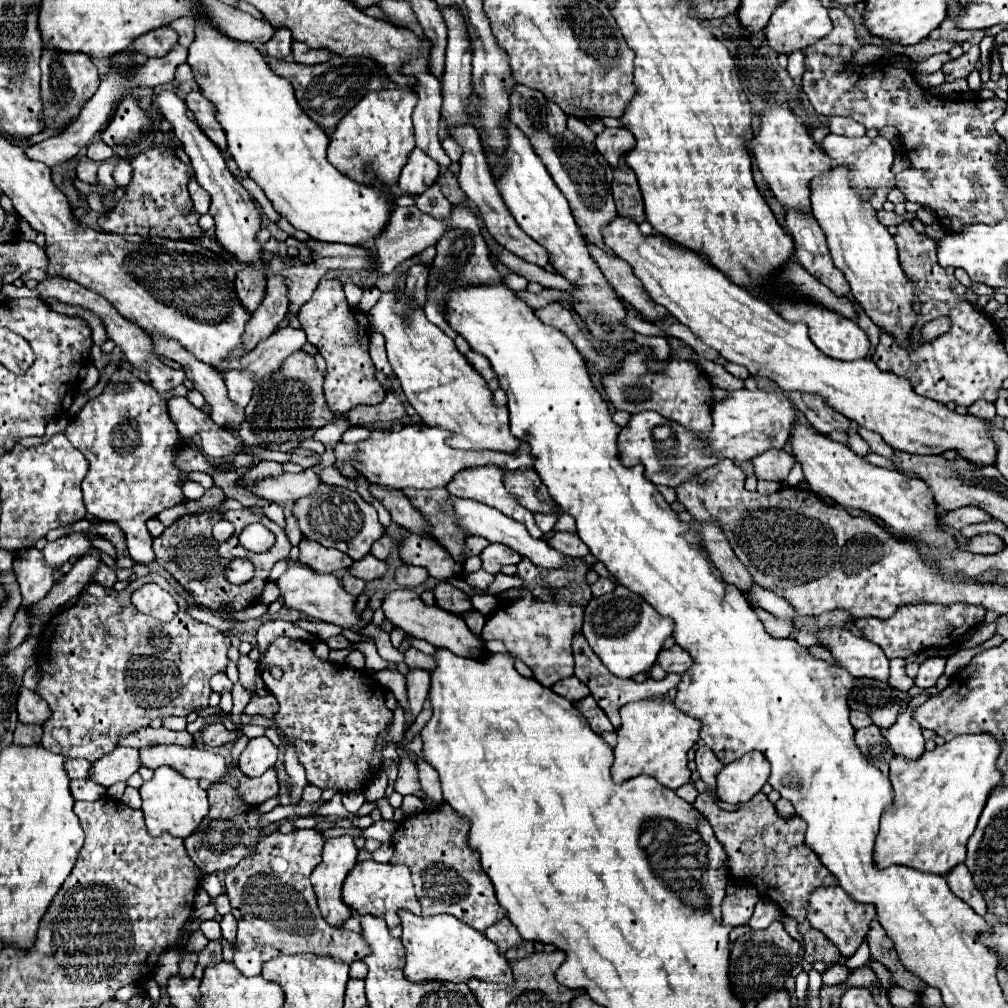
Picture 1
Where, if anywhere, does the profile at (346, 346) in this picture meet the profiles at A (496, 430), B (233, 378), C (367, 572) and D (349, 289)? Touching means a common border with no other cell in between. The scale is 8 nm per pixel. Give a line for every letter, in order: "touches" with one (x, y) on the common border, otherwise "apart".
A: touches (369, 322)
B: touches (304, 334)
C: apart
D: touches (346, 299)

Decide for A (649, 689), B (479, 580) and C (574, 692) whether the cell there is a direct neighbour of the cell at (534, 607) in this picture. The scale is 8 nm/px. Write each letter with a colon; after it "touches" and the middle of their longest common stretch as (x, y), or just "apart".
A: touches (573, 651)
B: apart
C: touches (561, 679)

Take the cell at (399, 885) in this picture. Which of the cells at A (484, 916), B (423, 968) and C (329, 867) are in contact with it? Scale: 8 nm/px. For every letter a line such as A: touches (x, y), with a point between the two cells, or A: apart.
A: touches (412, 883)
B: touches (408, 911)
C: touches (341, 889)

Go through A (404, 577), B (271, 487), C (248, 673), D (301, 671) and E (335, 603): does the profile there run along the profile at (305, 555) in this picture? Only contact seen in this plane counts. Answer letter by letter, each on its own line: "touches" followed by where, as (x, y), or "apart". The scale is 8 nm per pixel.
A: apart
B: apart
C: apart
D: apart
E: touches (313, 569)

